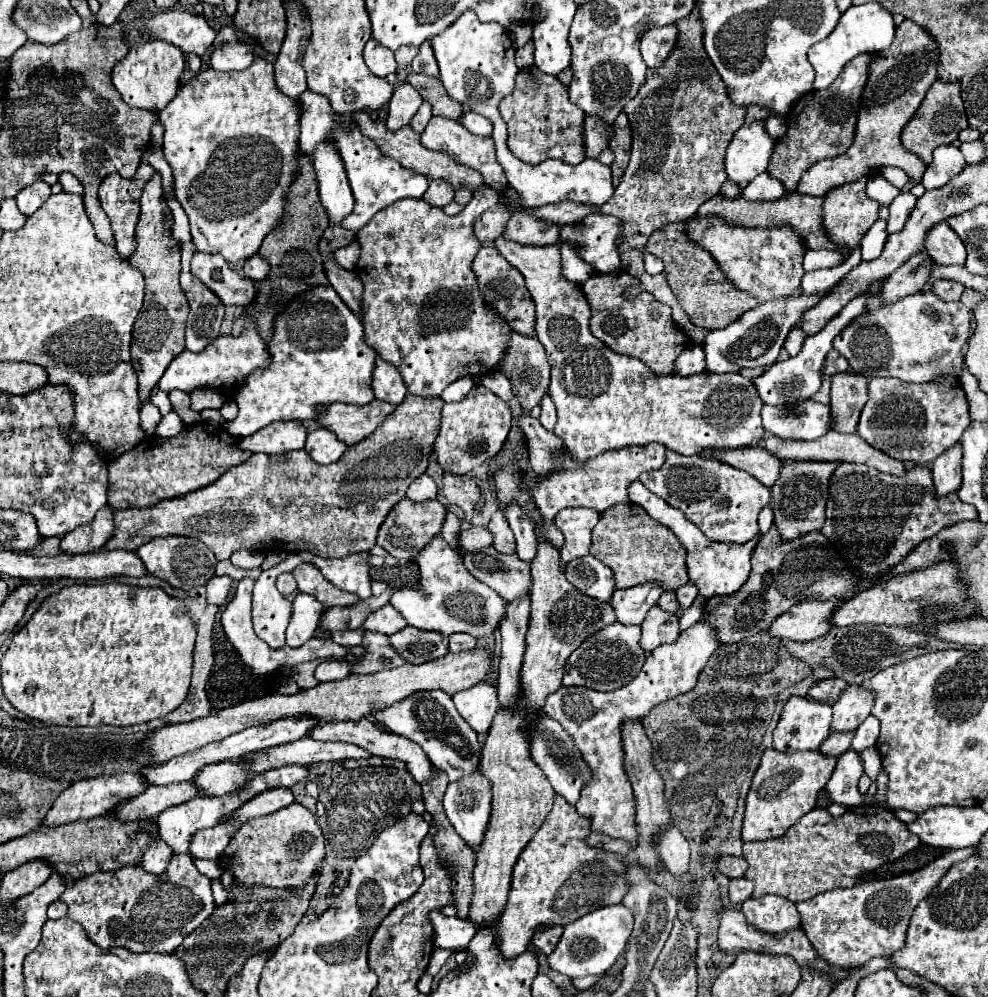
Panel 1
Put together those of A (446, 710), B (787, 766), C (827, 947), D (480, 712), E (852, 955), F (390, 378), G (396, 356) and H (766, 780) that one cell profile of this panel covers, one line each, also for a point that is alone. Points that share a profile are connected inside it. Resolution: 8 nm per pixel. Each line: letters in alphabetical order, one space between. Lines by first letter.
A
B H
C E
D
F
G

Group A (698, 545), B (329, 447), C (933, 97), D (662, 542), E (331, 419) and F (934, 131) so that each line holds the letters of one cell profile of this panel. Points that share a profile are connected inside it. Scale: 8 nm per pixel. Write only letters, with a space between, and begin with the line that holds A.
A
B
C F
D
E

